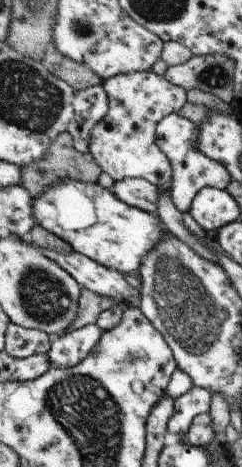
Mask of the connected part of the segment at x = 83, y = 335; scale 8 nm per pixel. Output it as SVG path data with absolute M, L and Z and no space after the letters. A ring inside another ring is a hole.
M96 323L65 331L52 339L51 349L46 356L52 367L63 369L75 367L91 353L102 333L102 329Z

